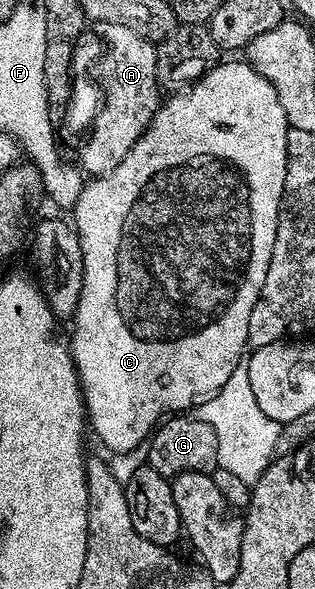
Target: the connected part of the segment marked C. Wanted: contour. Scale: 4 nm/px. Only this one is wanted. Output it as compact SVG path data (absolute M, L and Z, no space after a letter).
M220 62L194 84L177 91L175 94L169 95L166 102L161 103L160 107L156 109L150 126L142 134L142 138L138 138L138 142L134 142L130 154L126 154L126 158L113 172L107 172L104 176L89 179L85 183L82 194L78 198L74 209L74 215L76 215L74 227L82 246L84 273L82 274L82 294L78 298L76 314L70 321L70 327L72 327L72 332L70 328L70 347L72 350L72 361L76 364L76 373L80 375L80 388L84 391L84 407L86 409L87 423L90 425L91 431L92 428L96 431L97 438L109 448L109 453L129 452L141 447L151 437L154 429L161 423L162 417L165 414L180 414L185 410L195 409L198 402L203 401L205 398L211 396L212 393L218 391L228 381L230 374L234 374L234 370L242 362L242 357L245 355L244 348L247 349L249 347L248 327L250 326L250 314L260 297L262 282L266 282L266 270L270 266L270 258L274 250L274 238L276 237L278 214L280 213L280 199L284 193L284 183L286 182L286 162L288 161L286 142L288 141L288 129L286 110L282 108L282 102L278 100L278 90L274 90L274 86L270 82L266 82L266 78L262 78L262 74L255 72L252 69L252 65L247 62L241 62L241 64L225 64L225 62Z

